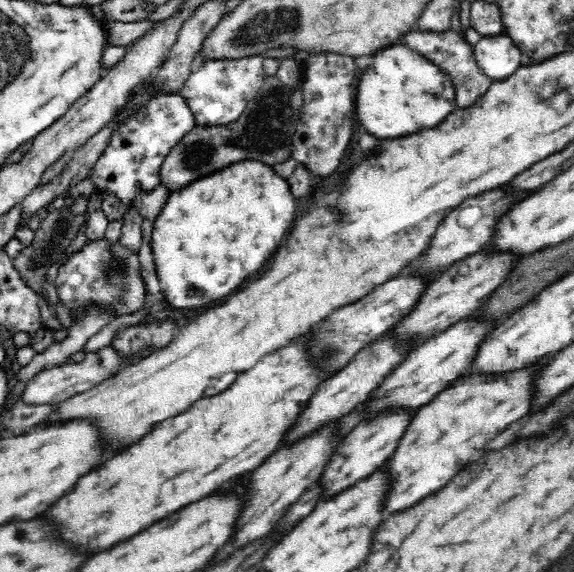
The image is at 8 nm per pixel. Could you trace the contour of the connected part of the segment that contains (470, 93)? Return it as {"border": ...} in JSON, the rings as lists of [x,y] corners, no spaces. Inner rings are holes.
{"border":[[[452,27],[449,30],[433,32],[412,29],[402,36],[399,42],[404,43],[411,50],[424,56],[441,69],[454,87],[455,101],[458,107],[468,108],[475,104],[476,100],[479,100],[488,91],[489,87],[495,83],[491,77],[484,75],[484,72],[478,66],[474,57],[474,46],[464,38],[464,33],[454,30]]]}

